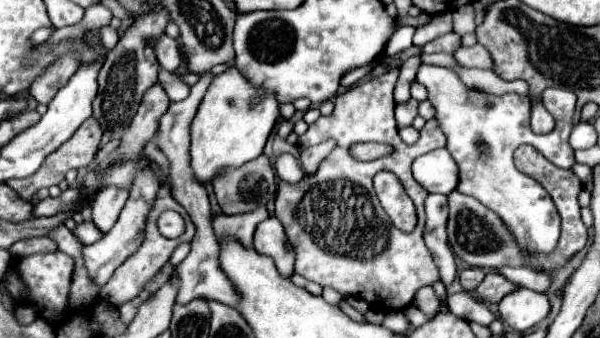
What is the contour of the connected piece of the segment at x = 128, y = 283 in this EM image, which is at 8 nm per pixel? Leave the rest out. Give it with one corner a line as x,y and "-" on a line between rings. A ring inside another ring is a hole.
154,169
156,171
156,175
158,175
158,179
160,179
160,183
162,183
162,187
160,187
160,191
158,191
158,197
156,197
156,203
154,203
154,209
150,211
150,215
148,215
148,221
146,221
146,239
144,239
144,243
140,245
140,249
126,261
126,263
122,263
116,271
114,271
114,275
110,277
110,281
100,289
100,297
102,299
106,299
108,303
112,303
112,305
116,305
116,307
120,307
122,303
126,303
126,301
132,301
140,291
142,291
142,287
160,271
160,267
170,259
170,255
172,255
172,251
176,249
176,245
180,245
180,243
184,243
184,241
192,241
192,237
194,237
194,223
190,221
190,217
188,217
188,213
186,213
186,209
182,207
182,205
178,205
176,201
174,201
174,197
170,195
170,191
168,191
168,187
164,185
164,181
162,181
162,175
160,175
160,171
158,169
-
166,209
172,209
172,211
176,211
176,213
180,213
182,217
184,217
184,221
186,221
186,231
184,231
184,235
180,235
178,239
166,239
166,237
162,237
160,235
160,231
158,231
158,225
156,225
156,221
158,221
158,217
160,217
160,213
162,211
166,211

